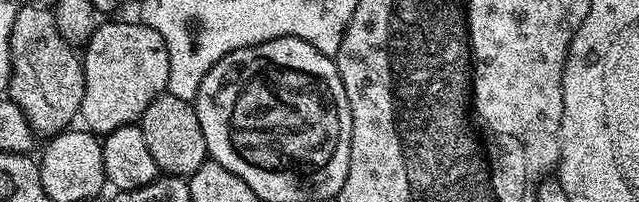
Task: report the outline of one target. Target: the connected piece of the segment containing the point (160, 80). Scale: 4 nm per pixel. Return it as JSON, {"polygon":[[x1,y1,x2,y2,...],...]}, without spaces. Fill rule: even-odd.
{"polygon":[[132,21,97,24,82,49,82,92,79,116,96,135,139,122,146,107,168,88,169,59,166,43,158,31],[84,52,84,53,83,53]]}

